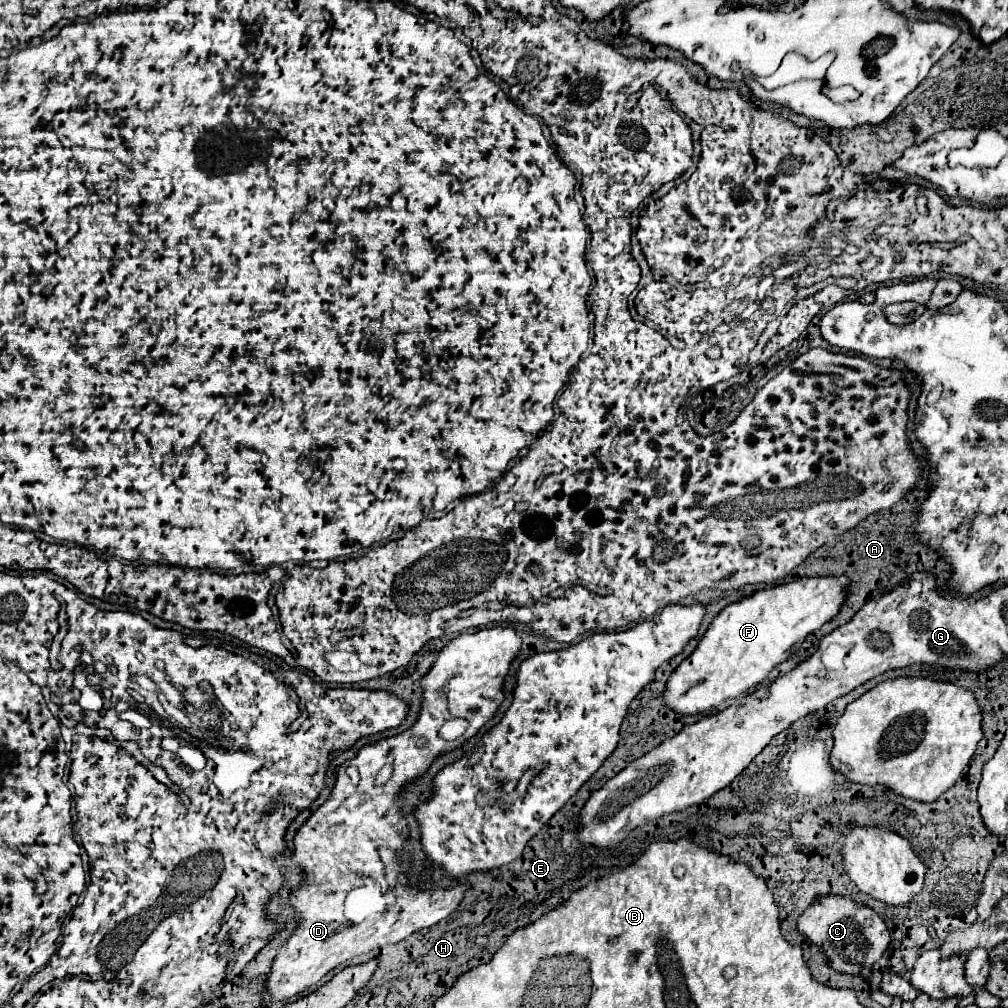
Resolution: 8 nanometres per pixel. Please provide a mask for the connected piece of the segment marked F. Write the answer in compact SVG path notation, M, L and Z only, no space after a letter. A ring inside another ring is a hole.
M826 576L826 578L798 578L784 586L774 586L768 590L758 590L740 602L726 606L710 624L706 634L702 636L696 650L670 674L668 686L662 694L664 704L684 716L702 714L718 708L726 700L740 698L748 690L760 686L774 666L786 662L806 640L808 634L816 632L824 622L834 618L840 604L844 602L844 594L848 588L846 576Z

